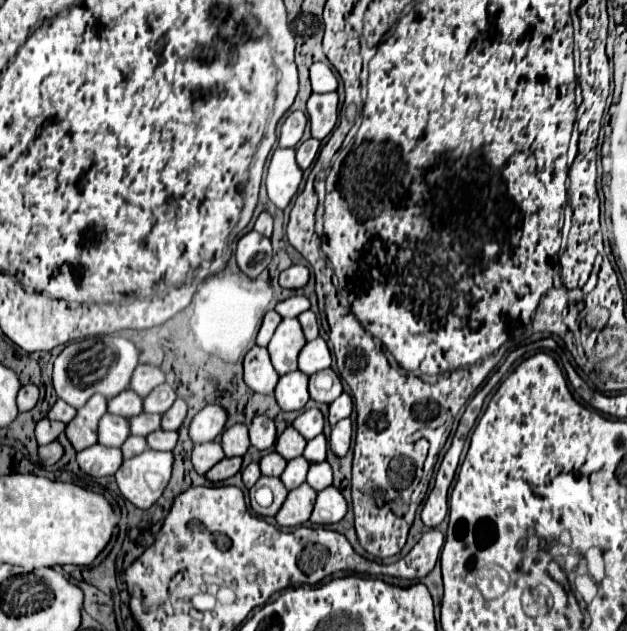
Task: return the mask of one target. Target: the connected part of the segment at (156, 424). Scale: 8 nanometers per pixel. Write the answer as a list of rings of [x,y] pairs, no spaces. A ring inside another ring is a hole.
[[[138,414],[130,420],[130,430],[132,434],[138,434],[138,436],[146,436],[148,432],[154,432],[160,428],[160,418],[162,414]]]

